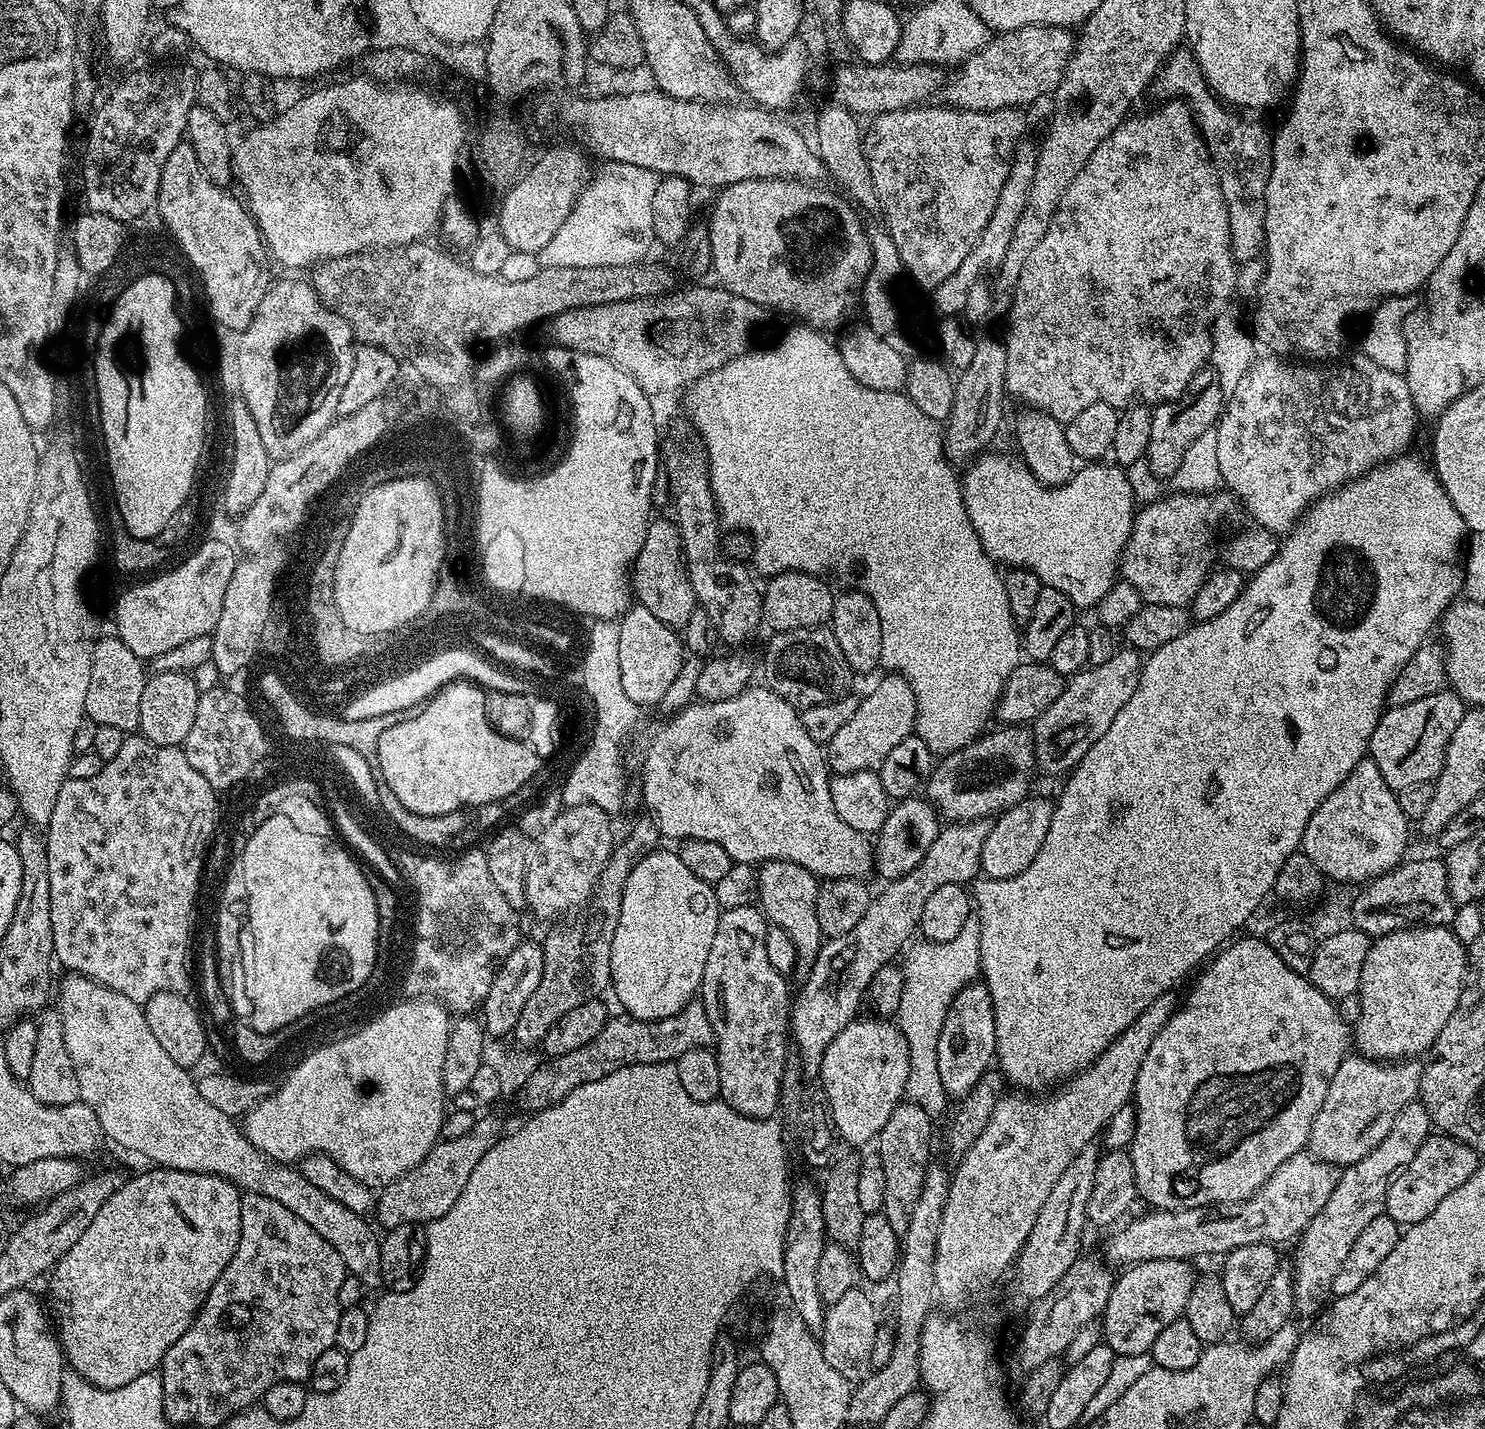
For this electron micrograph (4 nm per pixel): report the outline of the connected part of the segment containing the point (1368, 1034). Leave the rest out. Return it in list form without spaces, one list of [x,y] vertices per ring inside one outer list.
[[[1451,927],[1443,928],[1403,928],[1397,932],[1391,932],[1385,936],[1373,939],[1368,945],[1368,953],[1362,965],[1361,980],[1358,991],[1358,999],[1360,998],[1360,1017],[1357,1018],[1356,1024],[1354,1020],[1354,1044],[1356,1044],[1363,1055],[1381,1062],[1400,1062],[1405,1058],[1416,1058],[1419,1052],[1427,1053],[1432,1047],[1432,1043],[1438,1038],[1438,1034],[1442,1030],[1442,1026],[1446,1026],[1446,1022],[1450,1022],[1450,1014],[1454,1014],[1454,1010],[1460,1001],[1460,993],[1464,991],[1466,977],[1464,971],[1469,971],[1468,953],[1466,946],[1462,942],[1458,942],[1458,938],[1452,932]]]

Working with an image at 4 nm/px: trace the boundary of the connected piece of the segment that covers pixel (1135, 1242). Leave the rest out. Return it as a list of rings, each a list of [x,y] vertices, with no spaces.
[[[1305,1150],[1286,1158],[1270,1178],[1247,1200],[1243,1201],[1229,1216],[1215,1216],[1215,1211],[1208,1208],[1183,1208],[1177,1212],[1163,1210],[1149,1211],[1149,1216],[1140,1216],[1137,1220],[1129,1219],[1124,1229],[1112,1240],[1112,1252],[1125,1265],[1141,1264],[1151,1260],[1186,1260],[1195,1261],[1195,1256],[1216,1256],[1233,1252],[1238,1246],[1251,1244],[1283,1245],[1283,1240],[1295,1241],[1304,1228],[1326,1206],[1330,1194],[1334,1194],[1334,1186],[1338,1182],[1341,1169],[1335,1164],[1327,1164],[1317,1160],[1311,1152]]]

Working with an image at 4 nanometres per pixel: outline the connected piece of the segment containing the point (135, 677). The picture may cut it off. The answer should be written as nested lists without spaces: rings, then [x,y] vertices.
[[[109,634],[108,637],[97,639],[92,646],[92,665],[90,666],[90,690],[86,690],[86,706],[84,707],[85,717],[93,725],[114,726],[126,734],[132,734],[139,729],[144,703],[142,702],[142,690],[146,679],[146,664],[140,657],[134,655],[127,648],[120,637]]]

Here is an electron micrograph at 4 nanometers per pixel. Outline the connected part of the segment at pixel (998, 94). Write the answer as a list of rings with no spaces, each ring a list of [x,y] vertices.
[[[1031,24],[1009,32],[993,35],[983,48],[968,57],[955,69],[952,77],[945,79],[943,103],[949,108],[960,108],[963,112],[989,112],[999,108],[1019,109],[1039,96],[1055,93],[1064,76],[1064,67],[1074,51],[1074,36],[1069,29],[1056,28],[1053,24]]]

